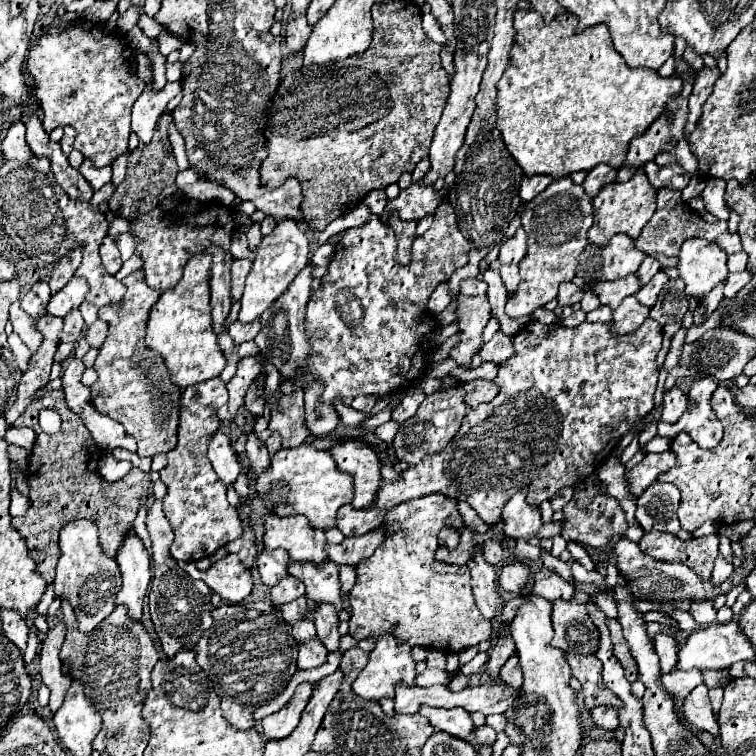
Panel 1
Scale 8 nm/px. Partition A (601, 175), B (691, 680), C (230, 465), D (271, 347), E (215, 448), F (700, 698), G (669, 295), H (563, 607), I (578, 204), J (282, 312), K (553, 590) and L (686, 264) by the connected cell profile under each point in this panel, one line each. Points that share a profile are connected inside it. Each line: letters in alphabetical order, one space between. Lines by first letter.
A
B
C E
D J
F
G
H
I
K
L

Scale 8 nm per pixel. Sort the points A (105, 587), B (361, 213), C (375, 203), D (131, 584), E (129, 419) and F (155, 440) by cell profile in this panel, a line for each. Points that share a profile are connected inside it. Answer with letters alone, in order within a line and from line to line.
A
B
C
D
E F

